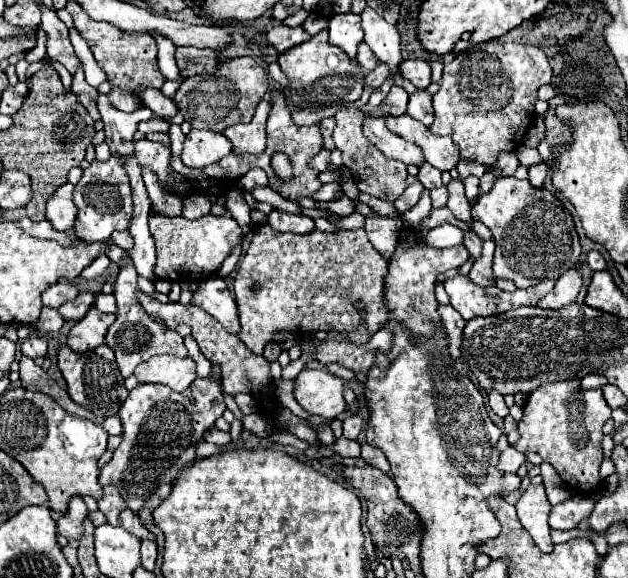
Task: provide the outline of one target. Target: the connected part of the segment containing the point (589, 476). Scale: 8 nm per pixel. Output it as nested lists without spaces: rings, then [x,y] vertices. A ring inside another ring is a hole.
[[[580,379],[540,385],[528,395],[524,417],[518,423],[520,439],[514,447],[522,453],[538,453],[578,493],[600,489],[598,469],[602,463],[602,425],[610,419],[610,413],[612,409],[604,401],[602,391],[582,389]]]

